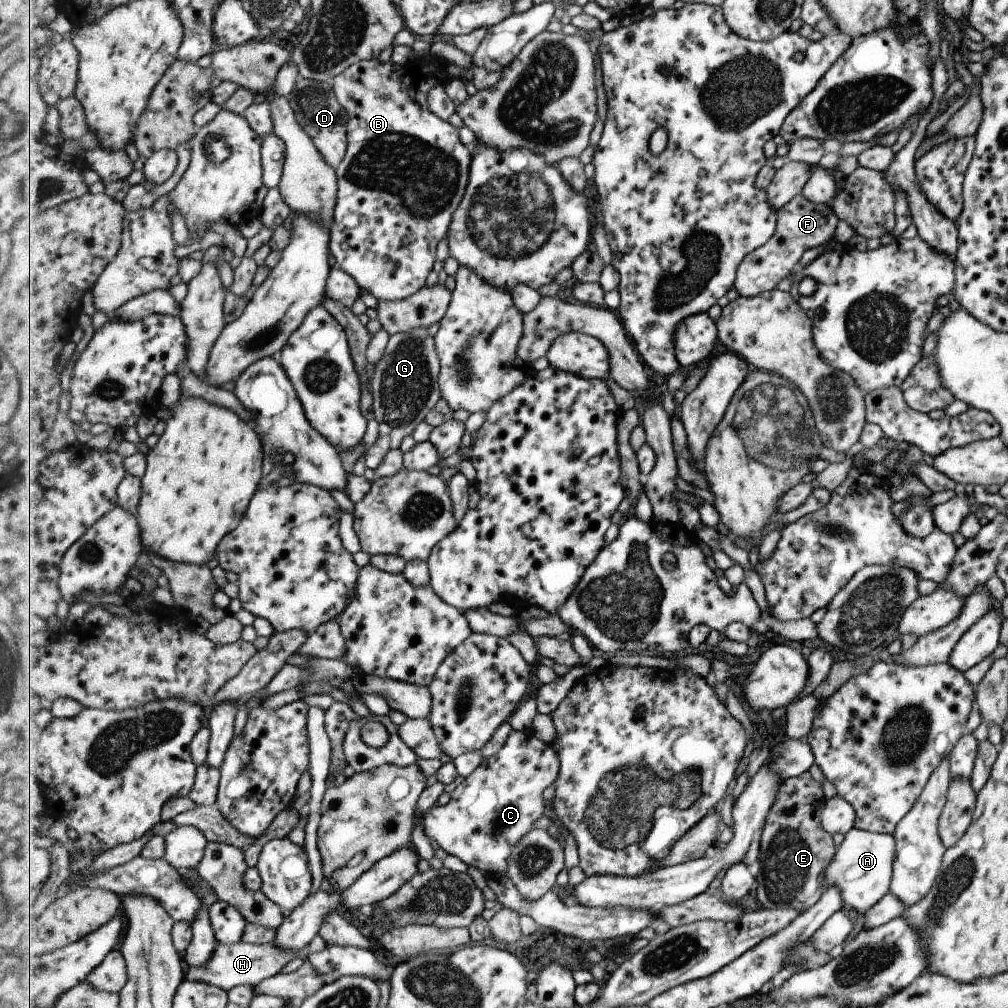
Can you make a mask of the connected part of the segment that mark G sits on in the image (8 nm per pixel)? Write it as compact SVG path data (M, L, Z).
M412 328L407 332L389 336L384 355L375 365L374 375L370 381L370 389L374 396L374 411L376 419L379 421L379 437L365 454L367 469L375 471L387 453L391 449L398 449L401 446L401 440L405 440L409 434L412 435L415 429L426 420L427 415L442 398L438 379L441 372L442 364L438 355L436 338L429 334L427 328Z

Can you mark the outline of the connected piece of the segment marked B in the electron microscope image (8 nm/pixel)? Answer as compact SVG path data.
M379 58L358 62L350 66L343 74L332 79L331 84L338 101L348 112L347 124L350 139L346 157L336 170L338 174L338 201L334 210L334 223L331 230L331 254L336 260L336 266L351 274L362 290L370 293L377 301L409 298L427 284L427 278L433 270L433 264L438 259L439 243L450 232L455 211L466 196L467 187L470 185L471 165L474 160L473 150L462 141L458 128L430 110L427 94L419 86L405 82L405 78L401 74L401 65L397 65L395 62L389 60L383 63Z

